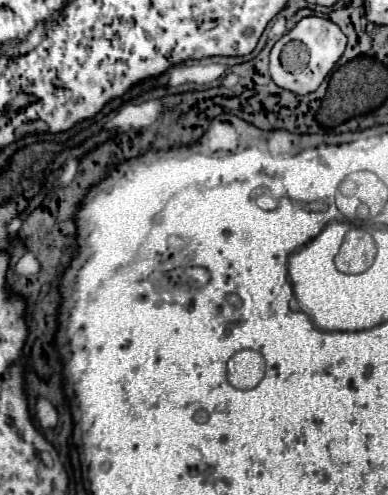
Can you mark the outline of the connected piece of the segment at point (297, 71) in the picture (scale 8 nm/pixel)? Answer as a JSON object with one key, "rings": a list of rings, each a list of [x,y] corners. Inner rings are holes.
{"rings":[[[305,16],[271,48],[269,74],[277,86],[295,94],[309,94],[317,90],[317,86],[331,74],[331,70],[335,70],[345,46],[347,38],[335,22],[319,16]]]}

